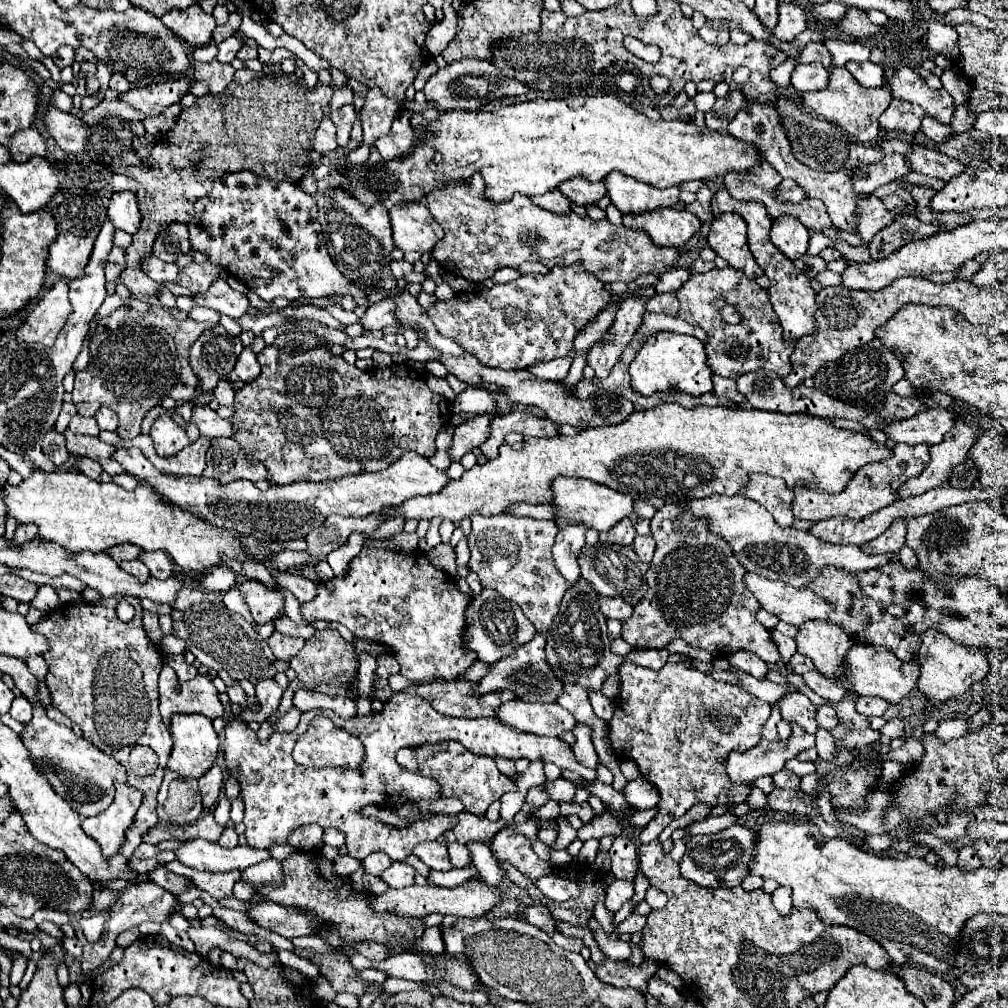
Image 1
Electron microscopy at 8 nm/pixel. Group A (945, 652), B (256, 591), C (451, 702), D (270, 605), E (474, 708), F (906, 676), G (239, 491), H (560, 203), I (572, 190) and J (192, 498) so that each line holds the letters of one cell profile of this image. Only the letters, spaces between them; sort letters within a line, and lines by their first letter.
A
B D
C E
F
G J
H
I

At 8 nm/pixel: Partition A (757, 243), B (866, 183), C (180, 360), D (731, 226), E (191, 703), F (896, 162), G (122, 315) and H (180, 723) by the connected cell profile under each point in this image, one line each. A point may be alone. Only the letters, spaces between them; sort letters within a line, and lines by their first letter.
A
B F
C G
D
E
H

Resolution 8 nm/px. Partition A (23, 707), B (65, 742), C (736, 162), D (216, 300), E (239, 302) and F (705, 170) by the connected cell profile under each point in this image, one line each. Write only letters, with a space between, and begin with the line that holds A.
A
B
C F
D E

